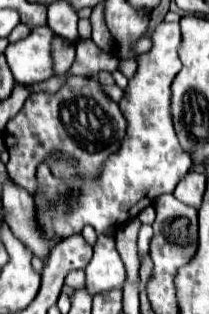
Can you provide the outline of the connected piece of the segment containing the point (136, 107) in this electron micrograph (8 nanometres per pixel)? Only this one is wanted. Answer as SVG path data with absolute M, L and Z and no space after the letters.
M160 23L152 35L154 47L148 53L138 57L138 71L128 81L128 89L124 91L124 99L120 101L120 109L128 121L128 131L122 141L118 153L108 157L102 167L102 175L92 181L74 175L70 179L56 179L50 171L38 171L38 195L34 201L38 211L38 221L42 229L52 239L58 233L62 239L80 233L84 225L92 225L98 233L94 243L94 257L86 267L86 285L92 295L110 289L124 289L126 283L126 267L116 249L116 239L110 235L120 225L138 217L138 213L152 205L158 195L172 193L176 183L188 173L192 167L190 155L180 149L172 109L170 109L170 85L172 79L180 71L178 49L182 43L180 23Z

